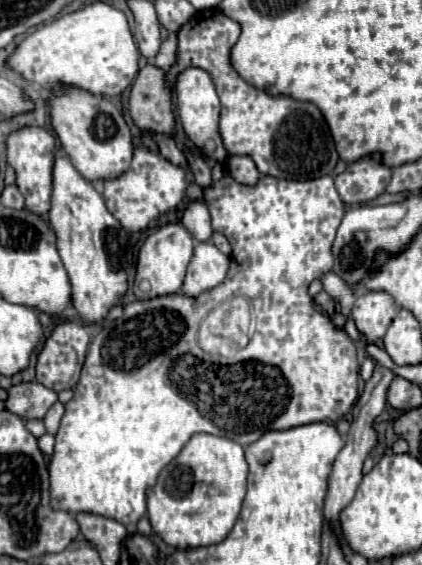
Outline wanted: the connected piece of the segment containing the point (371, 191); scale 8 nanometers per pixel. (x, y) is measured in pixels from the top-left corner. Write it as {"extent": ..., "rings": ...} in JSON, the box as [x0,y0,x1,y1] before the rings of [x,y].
{"extent":[335,155,391,203],"rings":[[[379,155],[365,157],[335,177],[335,189],[343,203],[367,203],[377,199],[391,179],[391,169],[381,165]]]}

